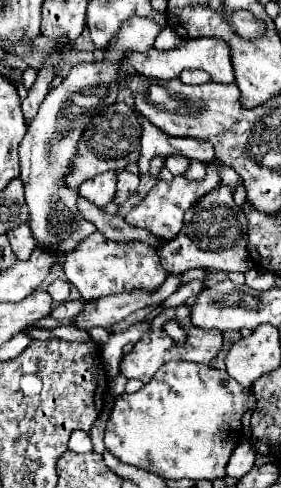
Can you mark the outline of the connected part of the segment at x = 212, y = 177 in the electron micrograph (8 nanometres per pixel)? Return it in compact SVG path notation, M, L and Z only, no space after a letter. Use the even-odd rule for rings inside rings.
M213 160L211 164L207 164L207 174L203 180L195 182L195 180L187 180L185 176L175 176L171 182L157 182L149 194L125 216L125 222L131 226L139 226L145 230L151 230L151 234L155 234L161 240L171 240L179 234L181 226L183 226L183 216L185 212L205 194L213 192L217 186L221 184L221 176L219 176L219 168L217 168L217 160Z

